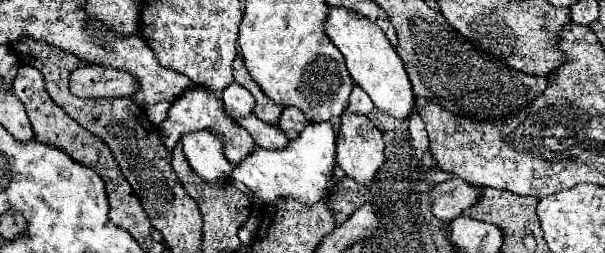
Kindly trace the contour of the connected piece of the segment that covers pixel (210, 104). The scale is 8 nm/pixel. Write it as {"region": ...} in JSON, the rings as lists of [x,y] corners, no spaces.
{"region":[[[199,85],[197,89],[195,89],[195,87],[185,89],[185,91],[177,97],[177,101],[171,105],[169,117],[167,117],[161,125],[157,125],[159,139],[161,139],[161,143],[163,143],[167,149],[173,149],[175,143],[179,141],[179,137],[181,137],[183,133],[201,131],[201,129],[211,131],[213,135],[217,135],[217,137],[223,141],[223,145],[225,145],[225,157],[227,157],[233,165],[237,165],[239,161],[243,161],[245,157],[249,157],[249,155],[257,149],[257,145],[253,143],[253,137],[249,137],[249,133],[247,133],[241,125],[237,125],[233,119],[229,119],[229,117],[225,115],[223,101],[221,101],[213,91],[209,91],[207,87],[201,87],[201,85]]]}

